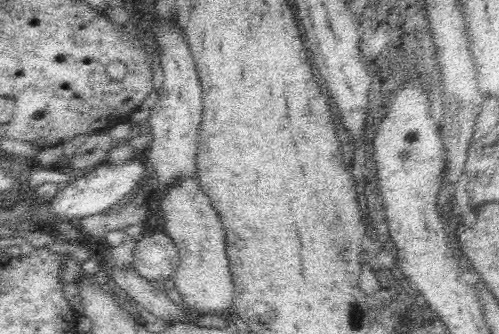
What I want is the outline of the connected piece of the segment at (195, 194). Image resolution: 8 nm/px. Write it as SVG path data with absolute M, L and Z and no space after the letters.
M192 177L182 179L166 194L160 193L160 208L164 212L165 233L178 247L179 263L172 279L176 291L180 293L180 304L194 315L233 318L235 288L228 264L224 228L198 180Z

